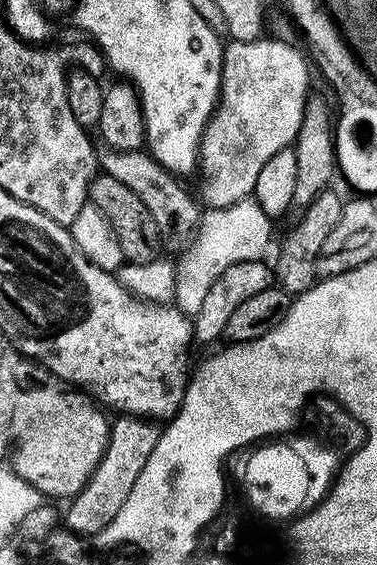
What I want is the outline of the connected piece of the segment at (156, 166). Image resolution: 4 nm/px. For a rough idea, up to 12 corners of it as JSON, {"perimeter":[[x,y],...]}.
{"perimeter":[[146,150],[98,152],[102,174],[133,189],[169,252],[201,209]]}

